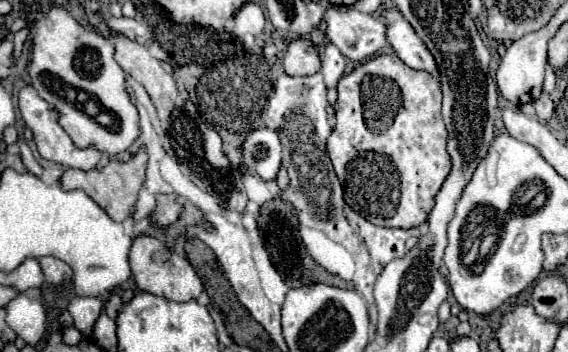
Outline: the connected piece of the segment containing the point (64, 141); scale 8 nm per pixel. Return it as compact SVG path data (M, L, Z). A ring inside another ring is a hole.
M26 86L26 88L20 90L20 102L18 104L20 104L20 112L22 112L22 118L24 118L26 126L34 134L34 142L36 142L38 152L40 152L42 158L46 158L50 162L58 162L58 164L62 164L66 168L78 168L78 170L92 170L92 168L98 166L102 154L98 150L94 150L94 148L84 148L84 150L76 148L74 142L70 140L70 136L58 124L56 110L46 100L42 100L32 86Z

